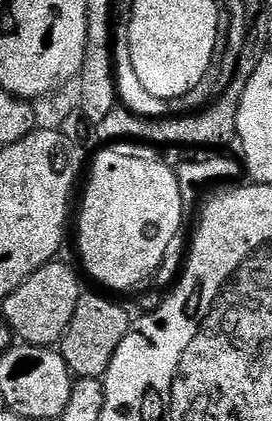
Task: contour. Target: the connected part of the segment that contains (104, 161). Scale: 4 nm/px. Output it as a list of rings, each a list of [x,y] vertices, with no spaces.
[[[101,150],[93,162],[93,171],[89,174],[89,183],[85,186],[85,199],[81,202],[81,215],[76,215],[77,246],[81,249],[81,258],[89,269],[89,274],[97,282],[110,286],[113,290],[129,290],[140,282],[145,282],[165,262],[177,233],[181,230],[181,221],[187,213],[187,203],[179,196],[177,171],[165,162],[156,162],[153,158],[136,158],[133,154],[124,154],[121,150]]]

